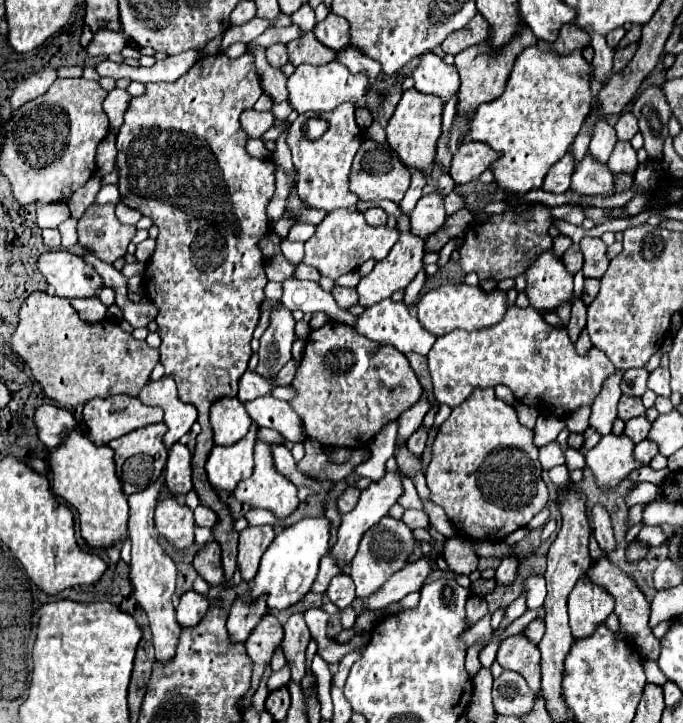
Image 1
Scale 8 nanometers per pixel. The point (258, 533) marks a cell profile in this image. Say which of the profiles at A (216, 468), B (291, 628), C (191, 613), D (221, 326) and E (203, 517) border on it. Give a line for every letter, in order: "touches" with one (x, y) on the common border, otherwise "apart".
A: apart
B: apart
C: apart
D: touches (237, 548)
E: apart

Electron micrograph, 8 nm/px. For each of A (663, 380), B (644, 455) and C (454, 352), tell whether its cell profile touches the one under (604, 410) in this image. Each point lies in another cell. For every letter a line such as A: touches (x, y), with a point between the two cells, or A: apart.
A: apart
B: apart
C: touches (601, 386)

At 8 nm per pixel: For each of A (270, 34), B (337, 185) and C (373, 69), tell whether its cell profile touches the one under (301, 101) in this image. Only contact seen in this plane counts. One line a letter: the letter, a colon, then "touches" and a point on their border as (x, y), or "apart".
A: apart
B: touches (329, 111)
C: touches (353, 73)

